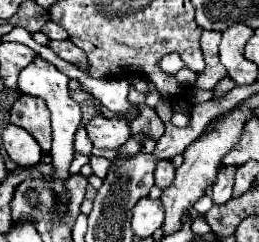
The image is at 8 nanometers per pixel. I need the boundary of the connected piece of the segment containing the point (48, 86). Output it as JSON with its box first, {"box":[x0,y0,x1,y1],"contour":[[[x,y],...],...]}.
{"box":[19,56,81,216],"contour":[[[37,56],[37,60],[27,66],[27,70],[21,70],[19,74],[19,90],[23,94],[31,94],[31,96],[37,96],[41,100],[45,100],[49,112],[51,112],[51,126],[53,126],[53,146],[51,146],[51,166],[53,166],[53,172],[51,172],[51,178],[49,178],[49,184],[51,184],[51,192],[55,194],[55,212],[59,216],[65,216],[67,214],[67,188],[65,188],[65,180],[69,176],[69,166],[73,162],[73,154],[75,154],[75,148],[73,148],[73,140],[75,140],[75,132],[81,124],[81,108],[79,104],[71,98],[69,94],[69,78],[59,72],[53,64],[45,62],[41,56]]]}

